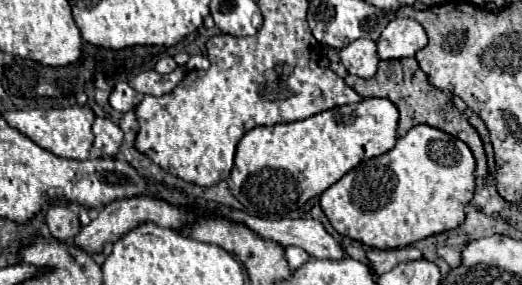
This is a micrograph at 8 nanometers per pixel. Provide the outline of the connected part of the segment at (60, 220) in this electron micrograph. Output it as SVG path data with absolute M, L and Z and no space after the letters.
M52 205L46 213L46 225L50 229L50 235L54 235L60 241L70 241L80 231L78 215L68 205Z

